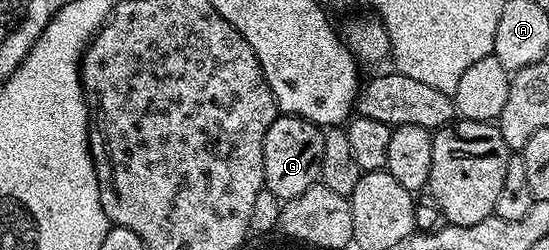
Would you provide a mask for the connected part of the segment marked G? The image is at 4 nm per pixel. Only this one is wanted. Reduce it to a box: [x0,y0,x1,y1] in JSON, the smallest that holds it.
[263,114,325,200]

